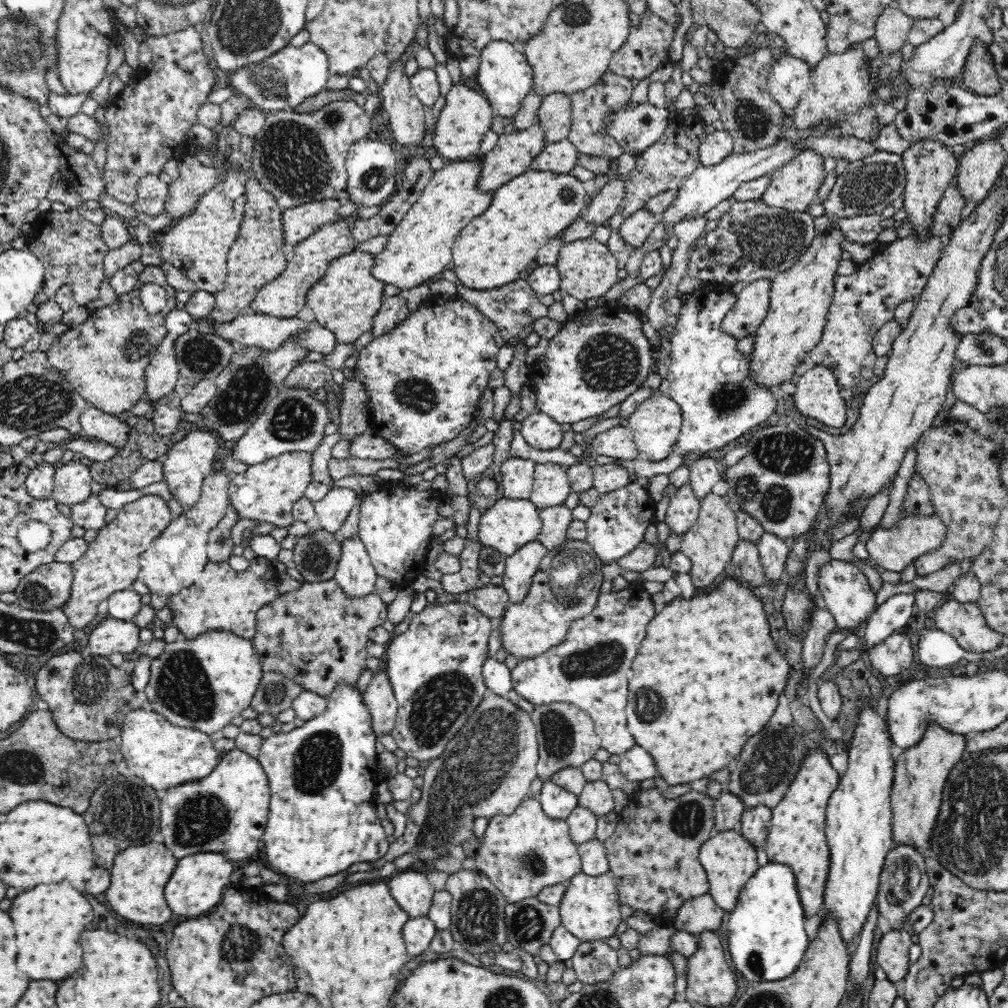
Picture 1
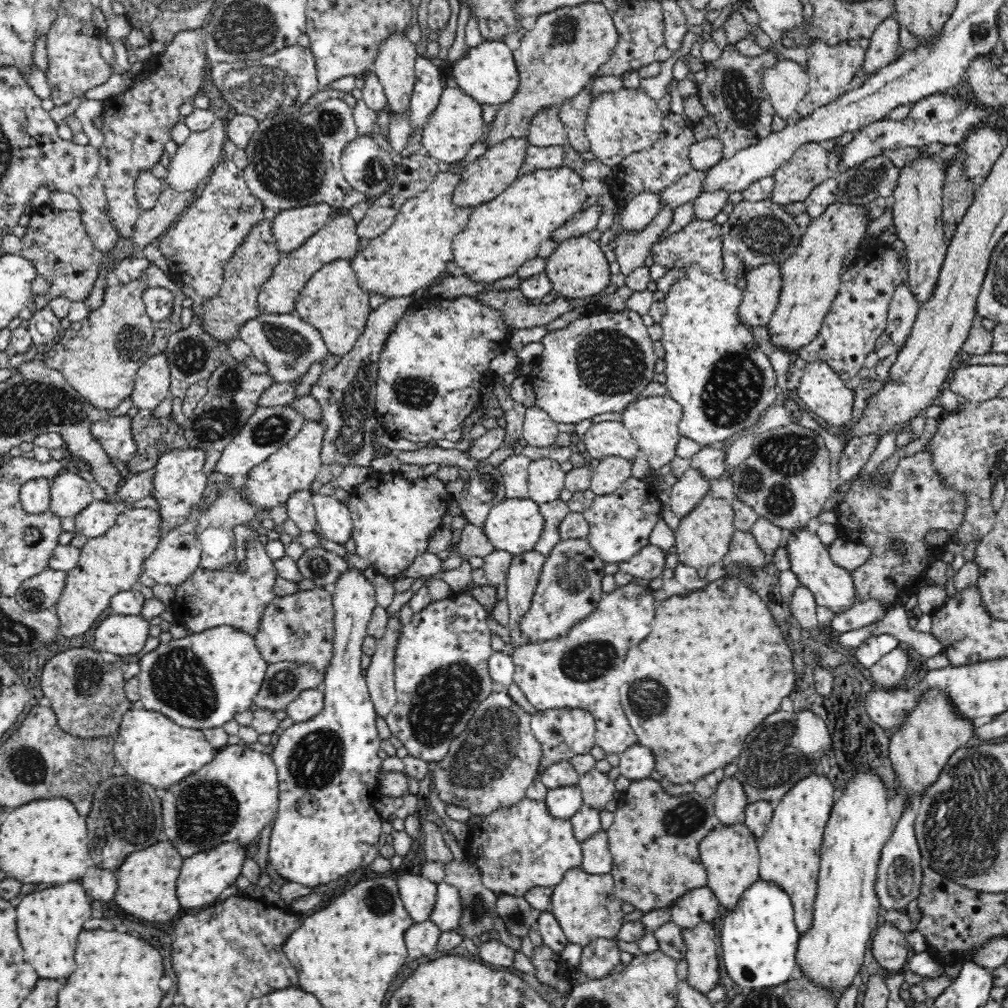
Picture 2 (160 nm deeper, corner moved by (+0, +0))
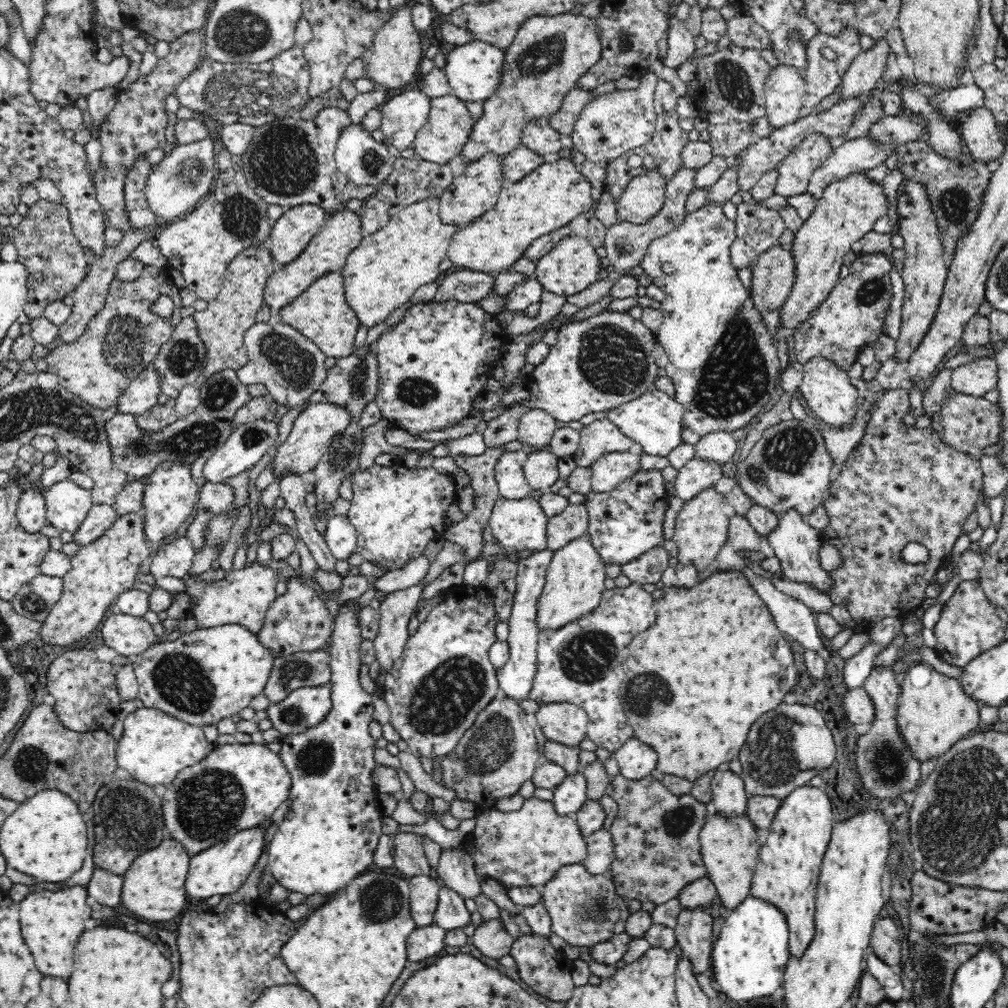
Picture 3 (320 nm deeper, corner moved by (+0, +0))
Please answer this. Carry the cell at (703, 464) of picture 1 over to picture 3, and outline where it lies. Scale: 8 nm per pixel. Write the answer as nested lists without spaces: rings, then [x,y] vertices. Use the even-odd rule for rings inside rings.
[[[714,430],[704,434],[695,444],[695,456],[724,464],[742,443],[734,434],[735,430]]]

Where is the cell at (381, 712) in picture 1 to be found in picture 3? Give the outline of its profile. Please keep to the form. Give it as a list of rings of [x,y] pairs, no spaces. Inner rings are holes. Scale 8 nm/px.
[[[422,584],[386,595],[378,608],[379,631],[373,638],[375,659],[384,670],[393,669],[408,640],[408,621],[423,592]]]

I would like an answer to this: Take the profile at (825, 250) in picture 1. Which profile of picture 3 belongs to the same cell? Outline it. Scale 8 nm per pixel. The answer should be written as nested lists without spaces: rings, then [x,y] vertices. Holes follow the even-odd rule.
[[[858,170],[850,172],[844,179],[829,183],[823,191],[823,196],[817,200],[814,212],[803,222],[803,225],[797,232],[791,250],[795,260],[795,280],[788,298],[780,308],[782,328],[796,329],[801,326],[802,320],[806,320],[818,304],[830,294],[834,284],[839,281],[838,272],[842,268],[844,256],[850,250],[854,242],[858,242],[864,234],[872,230],[872,226],[878,218],[884,216],[887,210],[888,194],[884,191],[884,184],[878,184],[870,179],[869,170]]]

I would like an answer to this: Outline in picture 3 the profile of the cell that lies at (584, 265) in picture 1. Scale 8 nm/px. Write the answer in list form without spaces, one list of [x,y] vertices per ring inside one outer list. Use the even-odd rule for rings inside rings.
[[[570,234],[557,242],[548,254],[538,259],[534,267],[535,278],[538,279],[544,290],[567,297],[586,290],[588,286],[598,281],[598,272],[600,272],[602,263],[587,237],[581,238]]]

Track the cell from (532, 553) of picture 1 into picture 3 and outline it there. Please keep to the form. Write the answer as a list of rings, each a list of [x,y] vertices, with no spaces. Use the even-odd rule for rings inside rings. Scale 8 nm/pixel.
[[[546,548],[518,562],[518,576],[515,578],[516,592],[514,592],[514,604],[510,618],[507,620],[510,627],[507,638],[509,658],[497,670],[497,681],[504,697],[514,699],[518,703],[521,700],[529,698],[533,680],[538,670],[537,646],[539,632],[541,631],[537,623],[538,600],[542,595],[542,590],[544,590],[548,566],[550,566],[553,556],[554,551]]]

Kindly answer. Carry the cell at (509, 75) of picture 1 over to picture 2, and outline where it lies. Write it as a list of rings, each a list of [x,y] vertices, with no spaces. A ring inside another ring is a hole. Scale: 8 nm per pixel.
[[[487,40],[479,46],[468,48],[464,56],[456,58],[451,68],[458,89],[480,105],[495,105],[498,108],[512,100],[518,91],[519,75],[513,52],[504,42]]]

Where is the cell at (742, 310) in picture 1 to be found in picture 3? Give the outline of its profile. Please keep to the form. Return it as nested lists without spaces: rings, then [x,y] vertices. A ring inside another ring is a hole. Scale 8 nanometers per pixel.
[[[772,246],[752,264],[752,295],[756,308],[762,312],[780,310],[795,280],[793,252]]]

